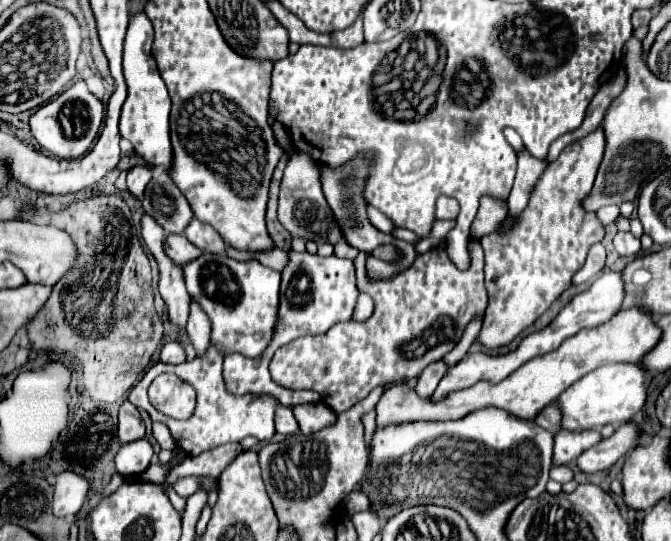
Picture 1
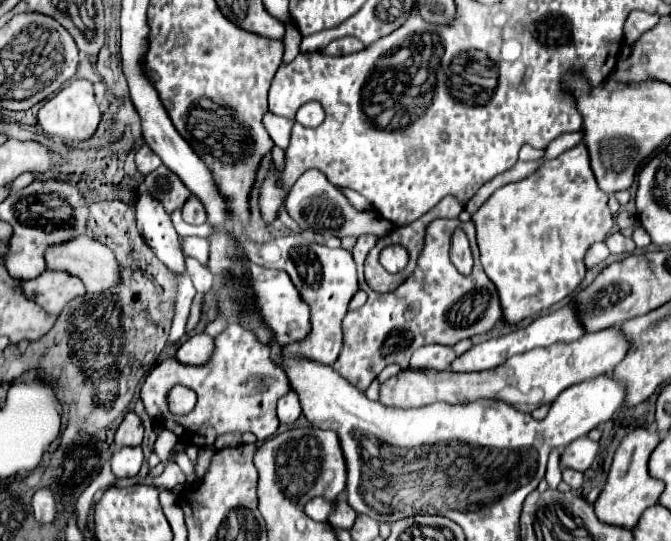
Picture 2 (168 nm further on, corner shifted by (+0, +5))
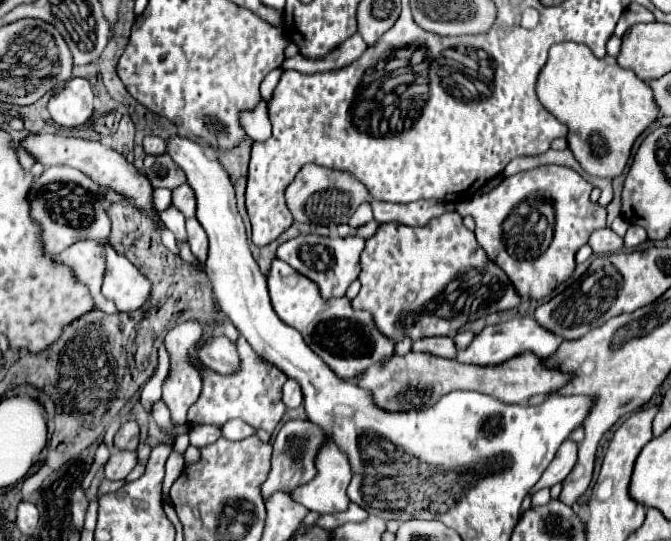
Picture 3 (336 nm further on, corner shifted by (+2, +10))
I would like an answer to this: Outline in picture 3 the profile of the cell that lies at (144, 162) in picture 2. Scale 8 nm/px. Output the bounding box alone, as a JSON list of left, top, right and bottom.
[143,136,167,154]

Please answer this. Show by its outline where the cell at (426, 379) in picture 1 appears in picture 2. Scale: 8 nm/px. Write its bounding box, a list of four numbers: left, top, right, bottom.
[411,345,455,371]

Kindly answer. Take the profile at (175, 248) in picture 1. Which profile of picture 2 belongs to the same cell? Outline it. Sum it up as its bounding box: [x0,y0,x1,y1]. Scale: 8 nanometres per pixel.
[181,237,209,265]

